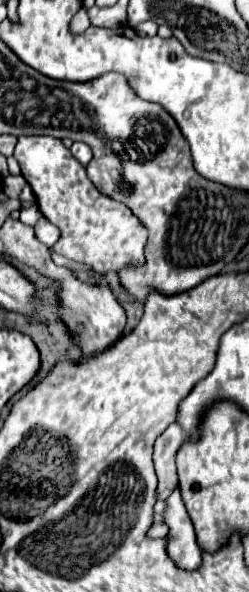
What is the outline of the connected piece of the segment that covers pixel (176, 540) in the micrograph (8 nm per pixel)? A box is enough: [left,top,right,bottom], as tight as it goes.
[162,488,202,570]

